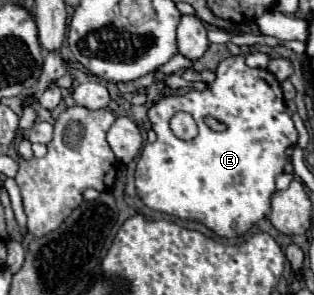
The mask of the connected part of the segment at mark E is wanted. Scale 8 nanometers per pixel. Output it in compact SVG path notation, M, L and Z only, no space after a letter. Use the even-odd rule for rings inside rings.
M229 56L217 66L217 78L213 84L209 84L205 90L193 90L183 96L163 96L159 102L155 102L149 110L149 120L153 122L153 130L157 134L157 140L153 144L147 144L137 158L137 170L135 170L135 184L137 194L141 200L157 212L173 214L183 220L197 220L209 226L217 236L233 238L243 232L247 232L253 224L257 224L261 218L267 216L271 208L271 196L275 192L275 178L283 172L283 166L287 164L285 150L289 146L295 146L297 142L297 130L287 114L287 106L283 100L281 84L269 70L249 68L245 64L245 56ZM175 112L189 112L197 126L199 134L197 138L185 142L175 138L175 134L169 128L169 120ZM205 116L213 116L223 120L225 130L215 132L205 124Z

